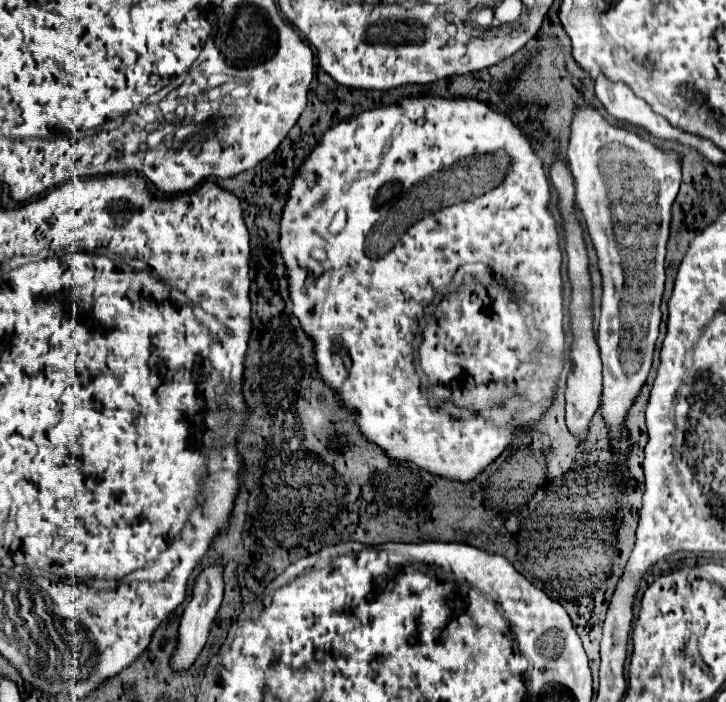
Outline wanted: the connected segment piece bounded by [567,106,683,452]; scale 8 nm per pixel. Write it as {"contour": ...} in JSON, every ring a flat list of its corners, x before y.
{"contour":[[577,106,571,118,569,136,569,168,573,170,577,184,577,206,581,208,591,240,599,256,599,268,603,274,603,304,601,304,601,324,597,332,597,344,603,360,603,416,613,434,615,452,629,452,627,434,623,420,643,386,655,350,655,340,659,334,659,302,665,284,665,244,669,238,671,204,681,186,681,154,673,150,661,150,651,142,641,140,631,130,611,124,593,106]]}

